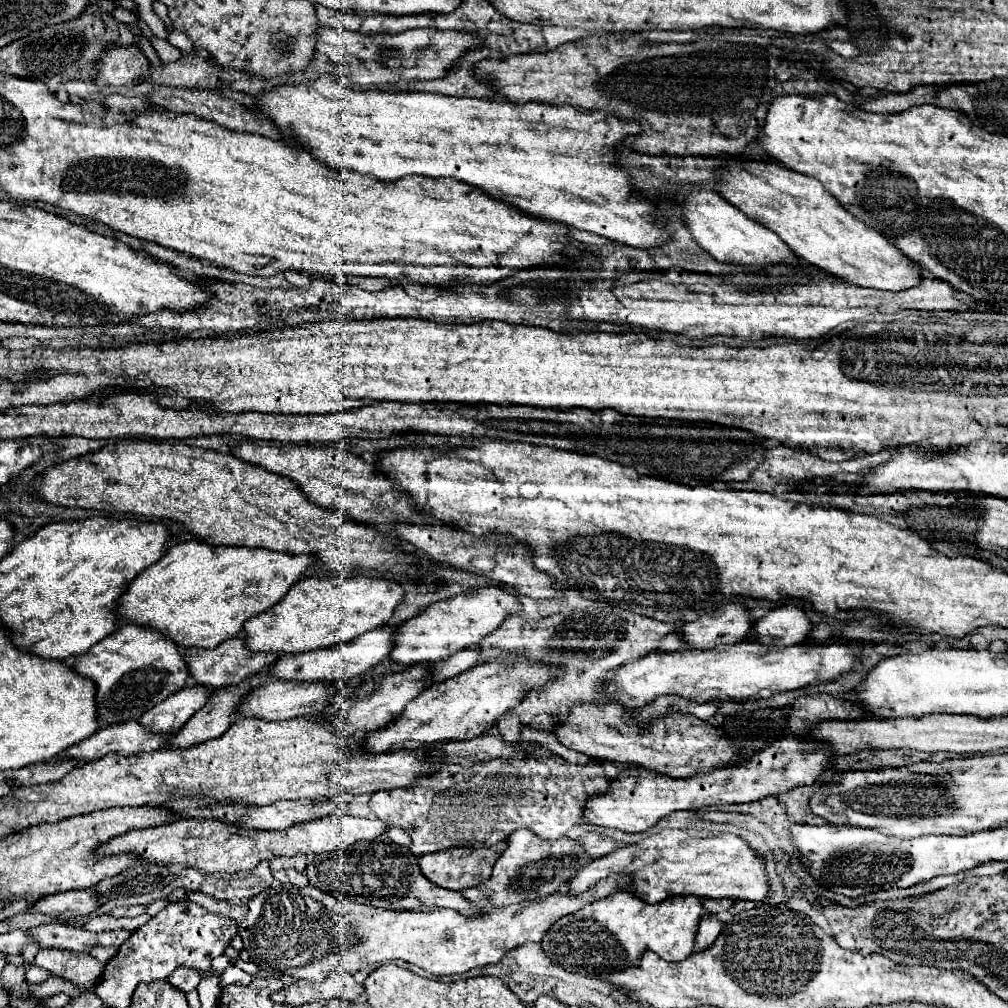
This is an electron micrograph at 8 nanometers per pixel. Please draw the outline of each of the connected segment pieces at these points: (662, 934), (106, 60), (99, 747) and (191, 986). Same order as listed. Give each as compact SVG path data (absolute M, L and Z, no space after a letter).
M619 890L581 908L577 914L557 920L541 940L541 948L551 962L559 964L567 972L583 976L601 976L633 968L641 962L645 950L653 950L667 962L681 962L693 954L701 912L703 906L697 896L673 896L649 904L639 902L639 898L627 890Z
M133 44L129 48L113 48L99 60L97 84L101 84L101 86L135 84L149 76L147 66L149 66L149 62L137 44Z
M137 720L121 722L121 724L113 724L113 726L97 730L87 740L65 750L65 756L83 758L87 762L103 758L109 752L129 756L129 754L137 754L137 752L165 748L173 736L175 734L145 734Z
M177 968L169 978L167 978L175 988L183 990L185 994L195 990L197 984L201 982L201 976L197 974L197 970L187 970L187 968Z

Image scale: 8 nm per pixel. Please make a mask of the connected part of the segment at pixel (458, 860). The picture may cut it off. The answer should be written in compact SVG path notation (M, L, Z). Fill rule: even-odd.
M501 840L499 844L489 846L489 848L465 848L465 846L448 848L437 854L423 854L419 858L419 866L421 866L421 872L425 874L425 878L429 878L433 884L450 890L465 890L465 888L473 888L473 886L485 882L487 878L491 878L493 866L495 866L497 858L503 854L505 846L507 846L507 840Z

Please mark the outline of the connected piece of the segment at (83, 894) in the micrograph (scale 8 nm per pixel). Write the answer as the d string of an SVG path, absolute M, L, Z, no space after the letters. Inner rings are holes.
M73 890L43 898L35 904L35 908L53 918L89 916L99 908L99 898L93 894L93 890Z

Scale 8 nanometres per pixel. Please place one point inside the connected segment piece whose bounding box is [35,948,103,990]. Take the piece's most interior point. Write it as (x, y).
(80, 968)

